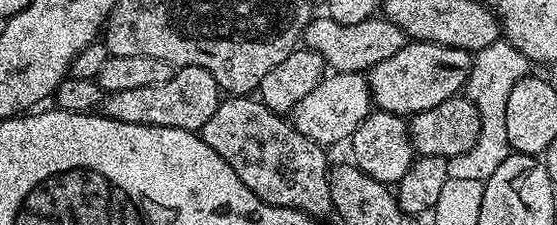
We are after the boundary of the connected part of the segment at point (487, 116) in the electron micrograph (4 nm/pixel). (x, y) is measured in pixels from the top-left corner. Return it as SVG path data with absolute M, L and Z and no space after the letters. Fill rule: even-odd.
M499 39L490 47L485 47L474 54L465 95L469 101L475 103L480 113L479 139L475 141L474 147L463 155L448 158L449 177L470 180L474 184L483 183L495 173L499 164L509 157L511 148L507 139L507 126L505 126L507 99L515 84L528 76L530 71L530 61L514 45L504 39Z

